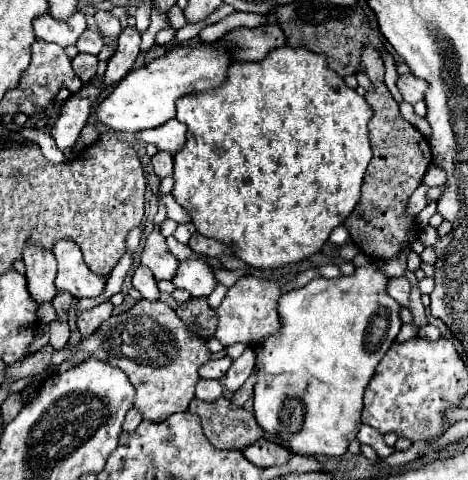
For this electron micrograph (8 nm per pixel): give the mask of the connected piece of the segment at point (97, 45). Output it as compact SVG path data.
M87 29L77 41L77 49L81 53L91 53L91 55L99 55L103 45L105 45L103 35L99 31L91 31L91 29Z

